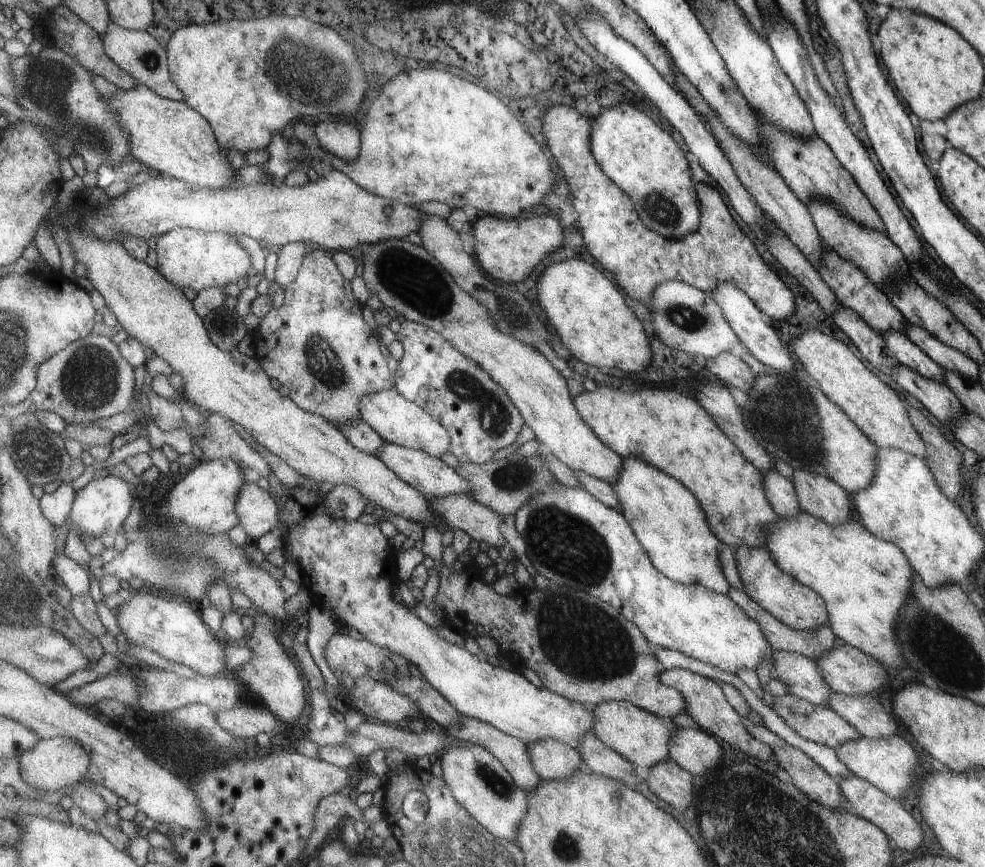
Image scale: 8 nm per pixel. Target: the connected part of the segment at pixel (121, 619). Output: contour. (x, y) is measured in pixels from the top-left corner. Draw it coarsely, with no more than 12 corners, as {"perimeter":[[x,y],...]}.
{"perimeter":[[134,591],[122,638],[223,676],[225,642],[189,601]]}

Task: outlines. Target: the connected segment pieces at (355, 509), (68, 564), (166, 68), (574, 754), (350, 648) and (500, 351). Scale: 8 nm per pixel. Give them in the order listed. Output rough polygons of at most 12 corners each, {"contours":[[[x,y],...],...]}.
{"contours":[[[339,485],[327,494],[336,519],[356,521],[370,500],[354,486]],[[63,553],[53,563],[56,577],[73,596],[89,593],[91,578]],[[117,23],[106,53],[163,98],[185,101],[168,50],[147,29]],[[563,741],[527,744],[541,779],[559,780],[579,771],[579,753]],[[337,633],[326,648],[339,678],[380,680],[392,658],[400,675],[410,675],[410,660],[367,639]],[[407,239],[361,246],[371,294],[442,334],[537,442],[610,482],[622,457],[565,379]]]}

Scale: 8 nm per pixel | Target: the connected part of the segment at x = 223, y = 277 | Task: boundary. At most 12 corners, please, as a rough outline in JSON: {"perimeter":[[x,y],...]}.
{"perimeter":[[174,228],[158,238],[157,269],[206,288],[253,272],[235,236]]}

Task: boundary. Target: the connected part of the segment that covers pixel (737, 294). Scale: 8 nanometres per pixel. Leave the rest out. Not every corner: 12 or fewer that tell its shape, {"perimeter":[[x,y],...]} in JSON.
{"perimeter":[[719,283],[709,295],[747,352],[787,372],[789,350],[742,290]]}

